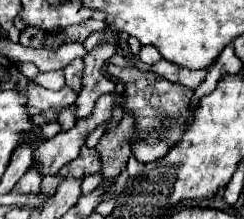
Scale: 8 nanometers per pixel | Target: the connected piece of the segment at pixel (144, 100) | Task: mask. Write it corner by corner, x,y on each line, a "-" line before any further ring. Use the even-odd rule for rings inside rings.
111,66
111,74
115,74
121,82
125,82
125,106
127,112
135,116
139,142
133,146
133,156
141,162
153,162
169,152
169,148
181,140
181,134
187,130
189,100
193,90
181,86
177,82
169,82
155,72
141,72
137,68
117,68

